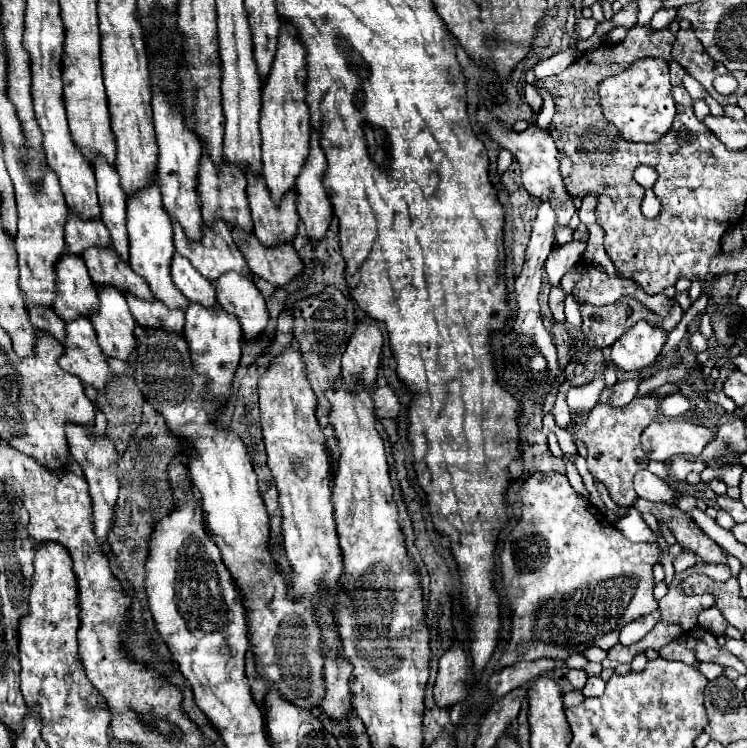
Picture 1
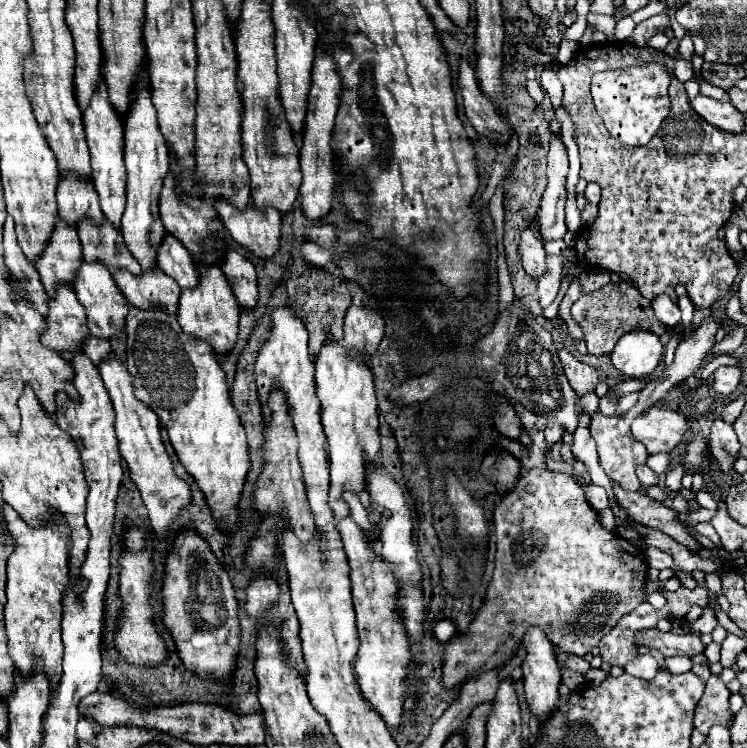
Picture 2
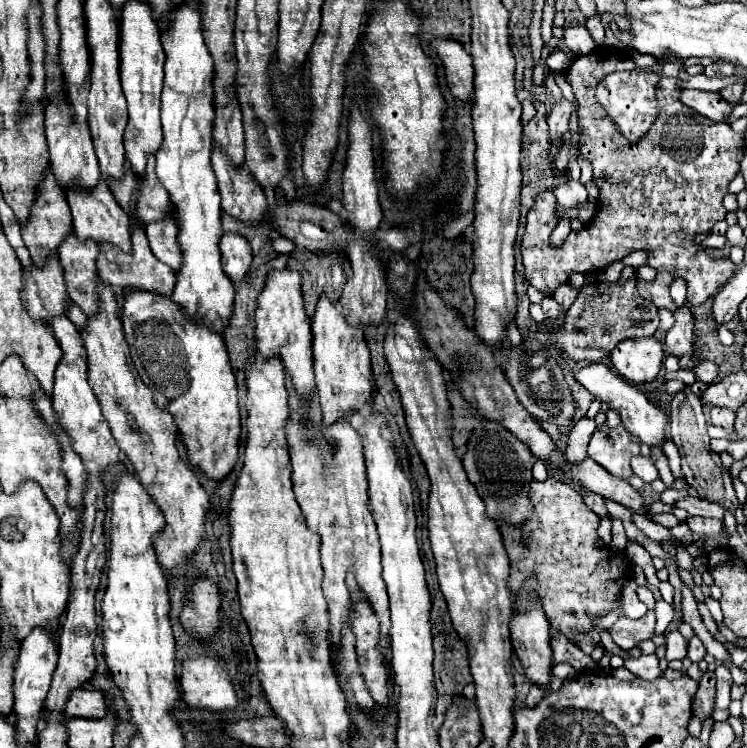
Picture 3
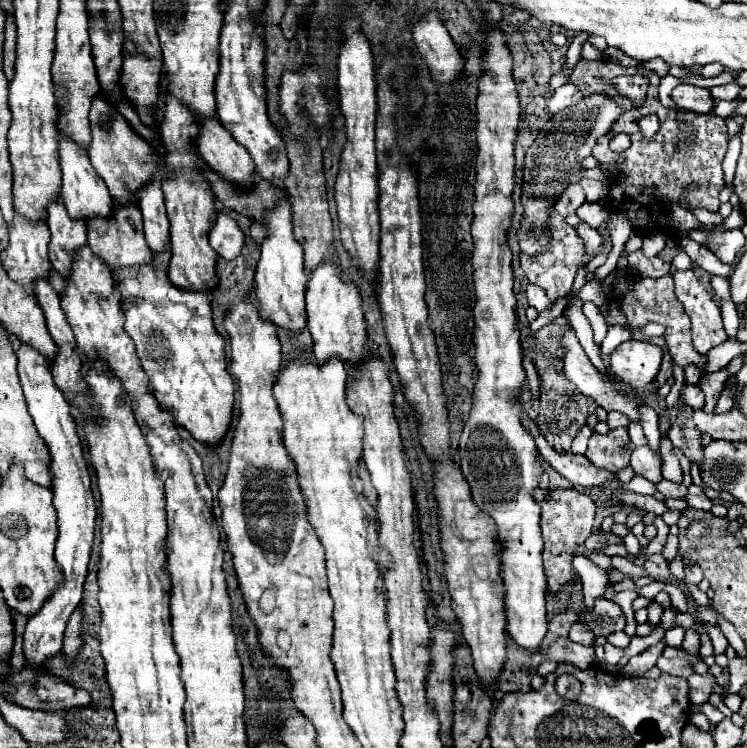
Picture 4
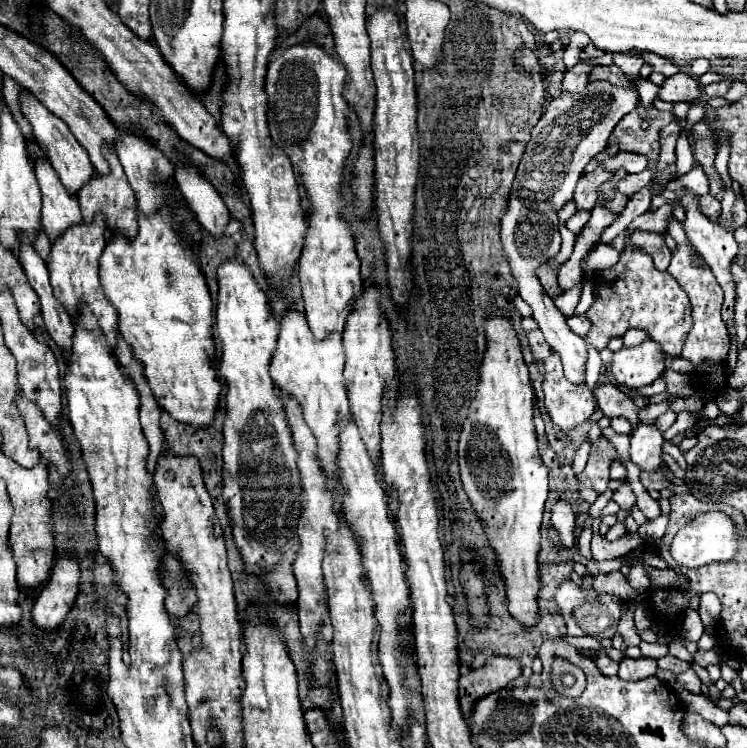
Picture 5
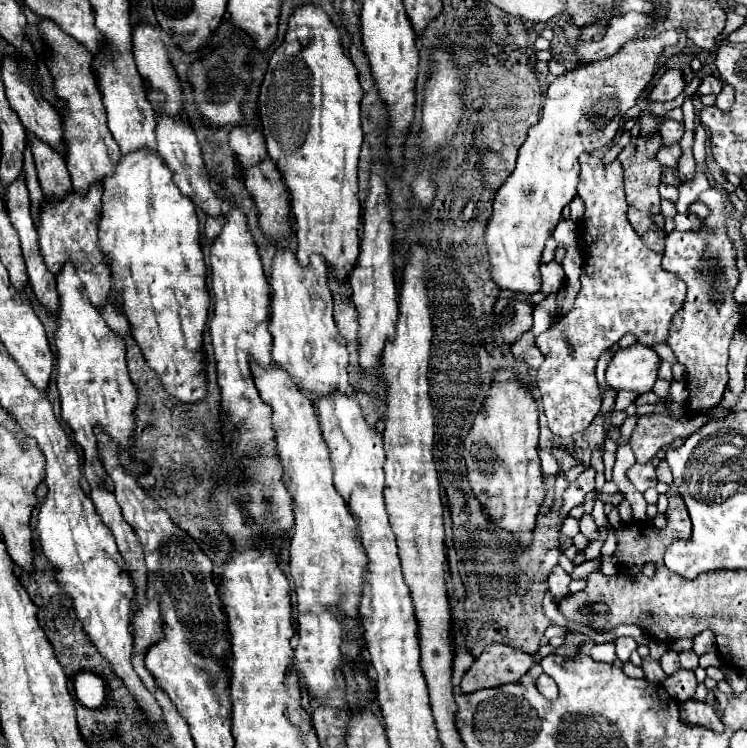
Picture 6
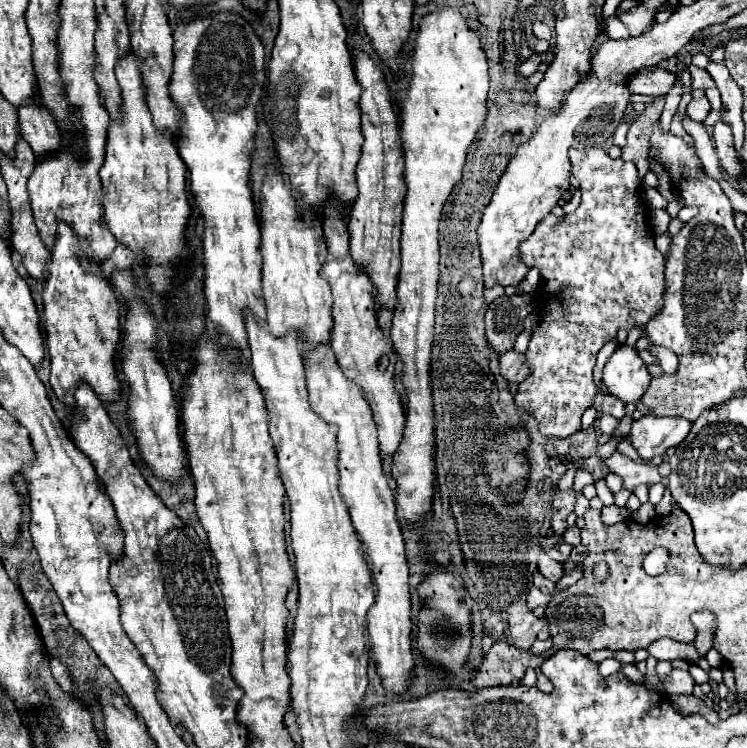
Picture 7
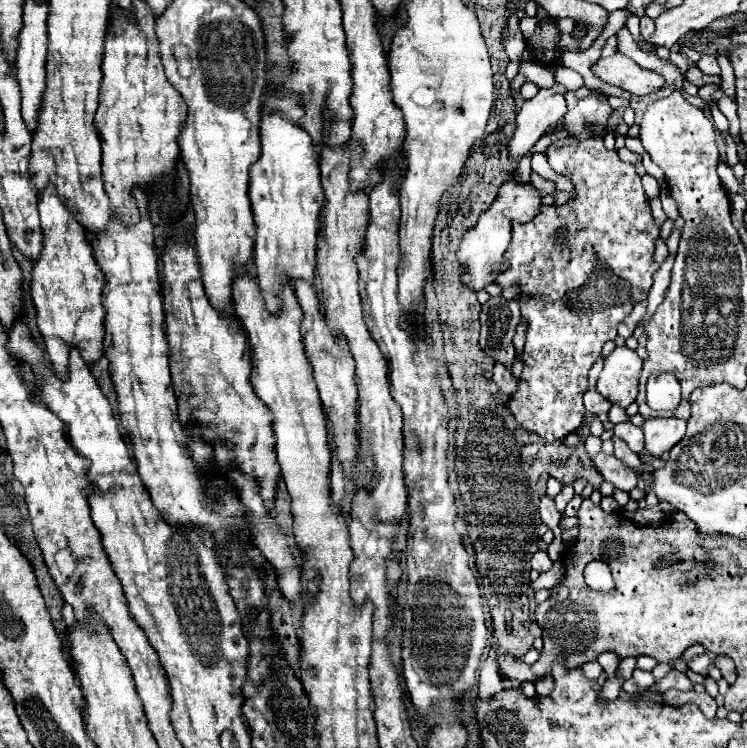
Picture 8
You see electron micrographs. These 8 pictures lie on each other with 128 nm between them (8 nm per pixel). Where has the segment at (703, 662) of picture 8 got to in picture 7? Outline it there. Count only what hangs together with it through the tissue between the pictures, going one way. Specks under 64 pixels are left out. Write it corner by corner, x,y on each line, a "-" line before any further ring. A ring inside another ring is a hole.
660,638
648,646
648,654
656,660
684,660
688,664
698,664
702,658
694,644
682,644
670,638

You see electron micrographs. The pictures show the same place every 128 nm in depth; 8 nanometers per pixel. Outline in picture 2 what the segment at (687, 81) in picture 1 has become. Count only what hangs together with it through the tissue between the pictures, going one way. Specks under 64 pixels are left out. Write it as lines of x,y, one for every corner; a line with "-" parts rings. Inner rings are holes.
682,60
682,62
676,62
676,66
674,66
674,76
680,80
680,82
686,82
686,80
690,80
692,76
694,76
694,70
692,70
692,64
686,60

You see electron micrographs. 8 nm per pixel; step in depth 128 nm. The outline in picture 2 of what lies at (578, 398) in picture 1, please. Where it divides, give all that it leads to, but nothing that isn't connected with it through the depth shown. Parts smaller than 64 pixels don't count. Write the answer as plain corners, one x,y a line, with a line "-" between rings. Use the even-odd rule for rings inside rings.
582,416
582,420
578,422
578,428
574,432
574,438
572,438
572,454
582,460
590,472
590,478
594,484
606,488
606,492
609,498
609,505
613,511
615,517
623,520
628,515
623,508
618,506
616,498
612,489
612,481
602,470
600,470
600,464
598,464
598,454
596,454
596,444
594,444
594,438
590,436
590,430
588,430
588,422
590,422
590,416

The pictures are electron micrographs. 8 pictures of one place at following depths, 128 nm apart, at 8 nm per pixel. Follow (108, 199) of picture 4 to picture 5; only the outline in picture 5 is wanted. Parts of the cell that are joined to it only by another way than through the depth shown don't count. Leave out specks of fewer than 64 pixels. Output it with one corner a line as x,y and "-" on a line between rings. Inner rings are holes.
20,90
20,108
22,108
22,114
24,118
30,122
32,126
32,132
34,132
34,138
38,142
38,146
46,152
48,160
52,162
52,166
56,168
56,172
60,174
60,180
64,182
64,186
68,188
68,192
76,194
80,190
80,186
92,176
94,172
94,166
88,158
88,152
76,142
74,134
68,130
68,126
56,118
38,98
34,98
28,90

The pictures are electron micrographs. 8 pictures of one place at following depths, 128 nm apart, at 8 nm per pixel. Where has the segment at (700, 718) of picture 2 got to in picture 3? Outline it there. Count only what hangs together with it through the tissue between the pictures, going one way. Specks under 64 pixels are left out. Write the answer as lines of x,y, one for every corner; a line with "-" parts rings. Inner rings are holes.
706,670
698,682
698,692
694,696
694,704
692,704
692,712
698,718
708,718
714,710
714,694
716,694
716,676
714,672

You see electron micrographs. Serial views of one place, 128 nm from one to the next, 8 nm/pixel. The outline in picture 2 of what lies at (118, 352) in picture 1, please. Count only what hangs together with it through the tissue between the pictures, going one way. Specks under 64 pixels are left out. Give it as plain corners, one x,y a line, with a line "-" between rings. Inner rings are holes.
82,260
80,268
76,270
72,286
74,286
74,292
80,300
80,304
86,308
90,334
94,334
98,338
110,338
124,326
126,314
128,314
128,304
126,304
126,298
120,294
118,286
114,284
112,274
106,266
102,266
100,262
90,262
88,264
86,260

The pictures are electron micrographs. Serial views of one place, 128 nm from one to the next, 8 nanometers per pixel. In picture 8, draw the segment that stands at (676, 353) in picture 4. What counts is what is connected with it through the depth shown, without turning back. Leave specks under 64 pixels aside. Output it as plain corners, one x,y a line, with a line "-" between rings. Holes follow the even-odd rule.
592,136
592,138
586,138
586,140
578,140
578,138
573,137
558,140
548,146
546,156
548,156
548,162
550,162
554,172
558,172
558,174
566,176
568,180
572,180
574,196
570,198
570,202
566,202
562,206
556,206
556,204
548,204
546,206
546,204
542,204
542,210
540,210
540,214
536,214
536,218
532,218
526,224
518,224
518,222
512,224
512,240
510,240
508,250
504,252
504,262
508,264
508,270
502,270
496,276
494,282
500,288
514,288
514,286
518,286
518,296
514,300
520,302
522,320
526,320
526,324
528,324
526,326
526,346
524,346
524,372
522,372
522,380
518,384
516,394
510,398
510,410
512,410
516,422
524,430
534,432
534,434
542,436
548,442
554,442
554,440
560,440
560,438
564,438
564,436
568,436
568,434
572,434
572,432
576,432
580,428
580,424
582,424
582,420
586,416
586,410
584,410
584,404
582,404
582,394
588,388
588,370
590,370
590,366
602,356
602,346
608,340
616,338
616,326
632,312
634,304
648,296
648,290
652,286
652,274
660,268
654,262
654,258
652,258
654,248
656,248
656,240
658,240
658,234
660,234
660,226
652,218
648,198
644,194
644,188
640,184
640,176
636,174
634,166
622,162
618,158
616,150
612,150
612,152
606,150
604,144
602,144
602,136

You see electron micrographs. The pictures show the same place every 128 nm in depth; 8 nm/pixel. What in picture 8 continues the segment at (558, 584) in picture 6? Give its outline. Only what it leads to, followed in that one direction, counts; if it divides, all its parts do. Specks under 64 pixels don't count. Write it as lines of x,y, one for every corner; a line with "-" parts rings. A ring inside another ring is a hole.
538,550
538,552
532,556
530,564
532,564
532,568
534,568
534,570
538,570
538,572
546,572
546,570
550,570
550,568
552,568
552,560
548,558
546,550

